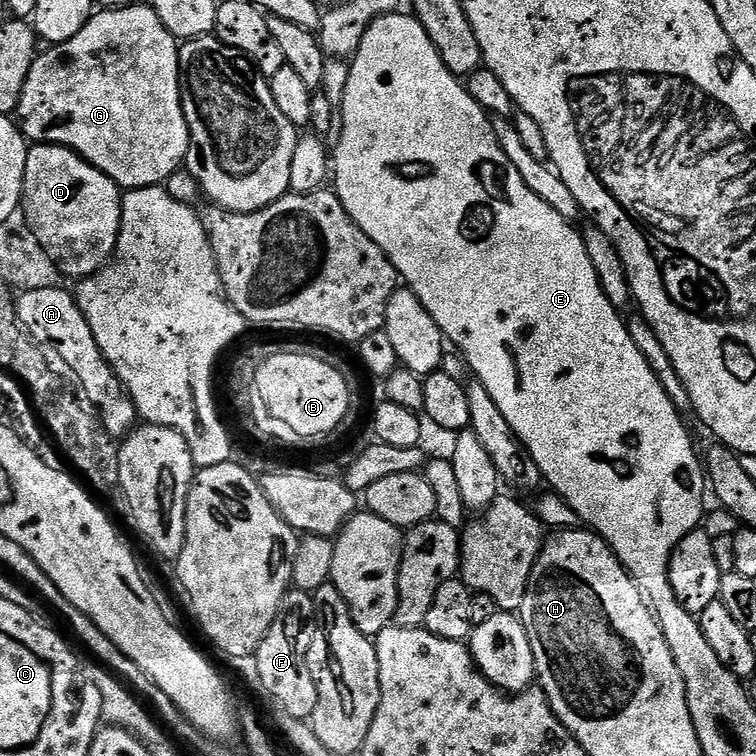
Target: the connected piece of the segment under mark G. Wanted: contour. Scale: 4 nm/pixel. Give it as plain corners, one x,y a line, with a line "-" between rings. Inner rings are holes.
147,3
129,8
113,8
111,10
97,11
70,42
53,44
47,50
41,51
34,63
30,74
26,78
26,86
22,88
20,105
16,107
15,115
18,117
18,127
24,134
25,140
32,144
58,144
61,148
70,148
77,152
83,160
87,160
100,172
106,173
121,189
154,188
163,185
181,171
182,165
188,159
188,147
192,139
188,133
188,123
182,110
180,101
180,50
178,41
162,26
158,14

